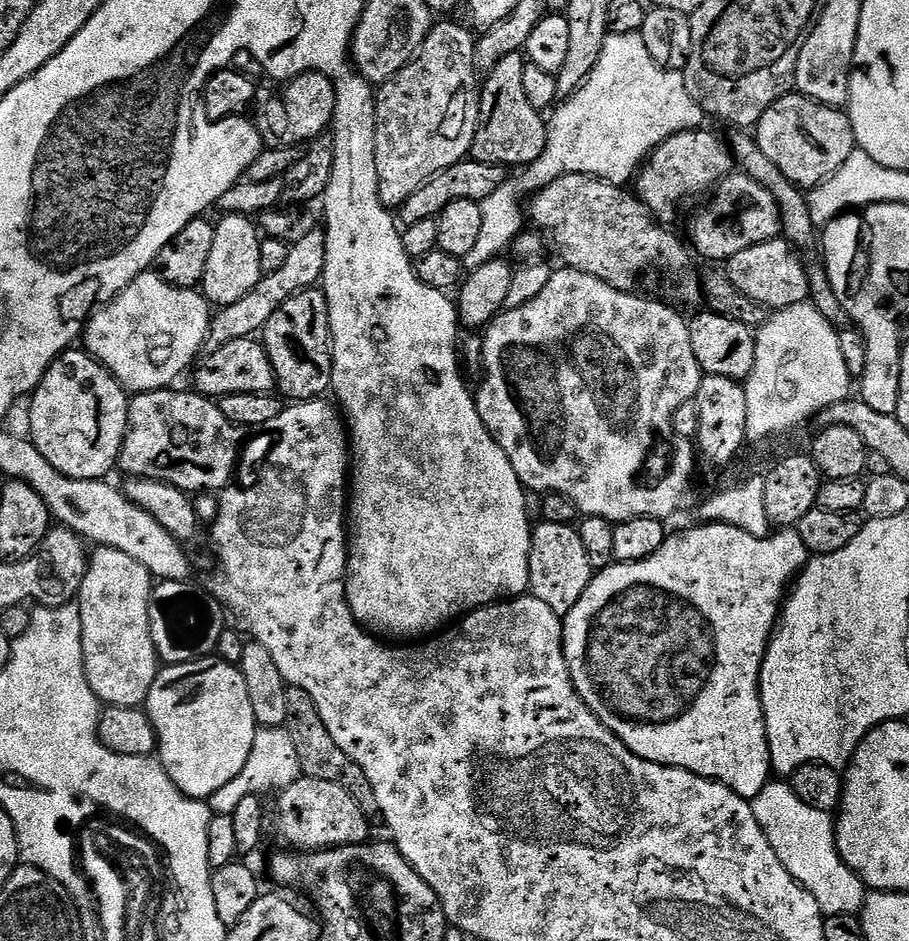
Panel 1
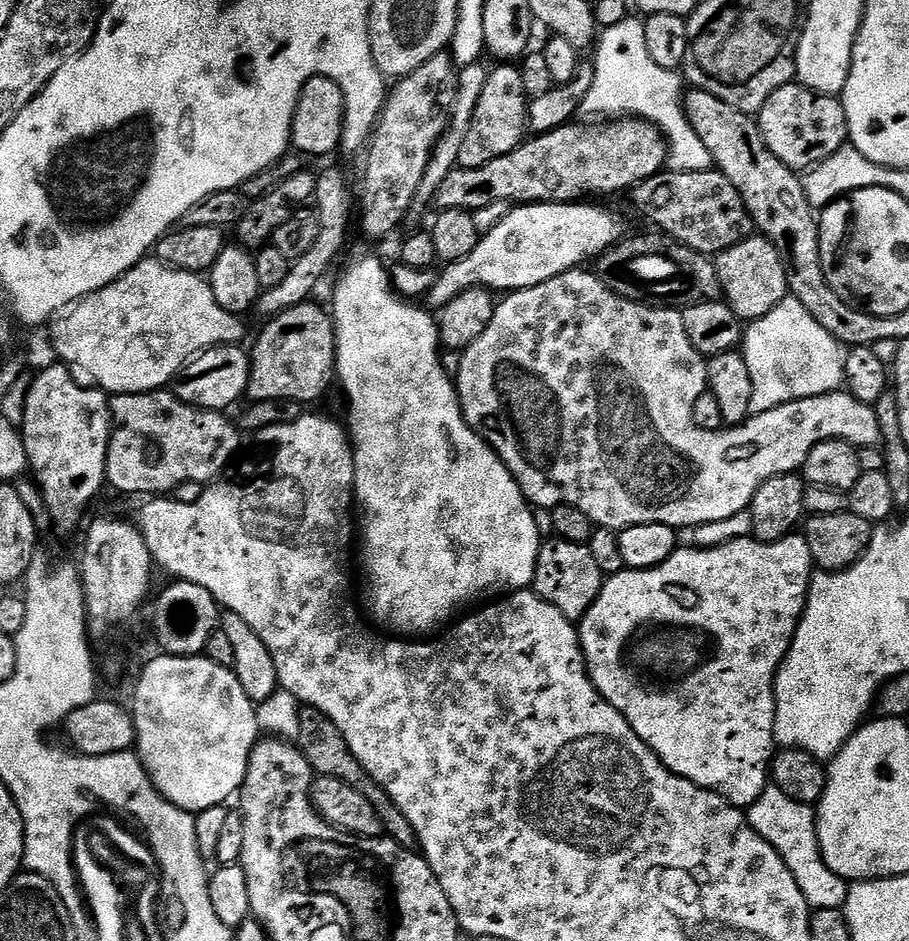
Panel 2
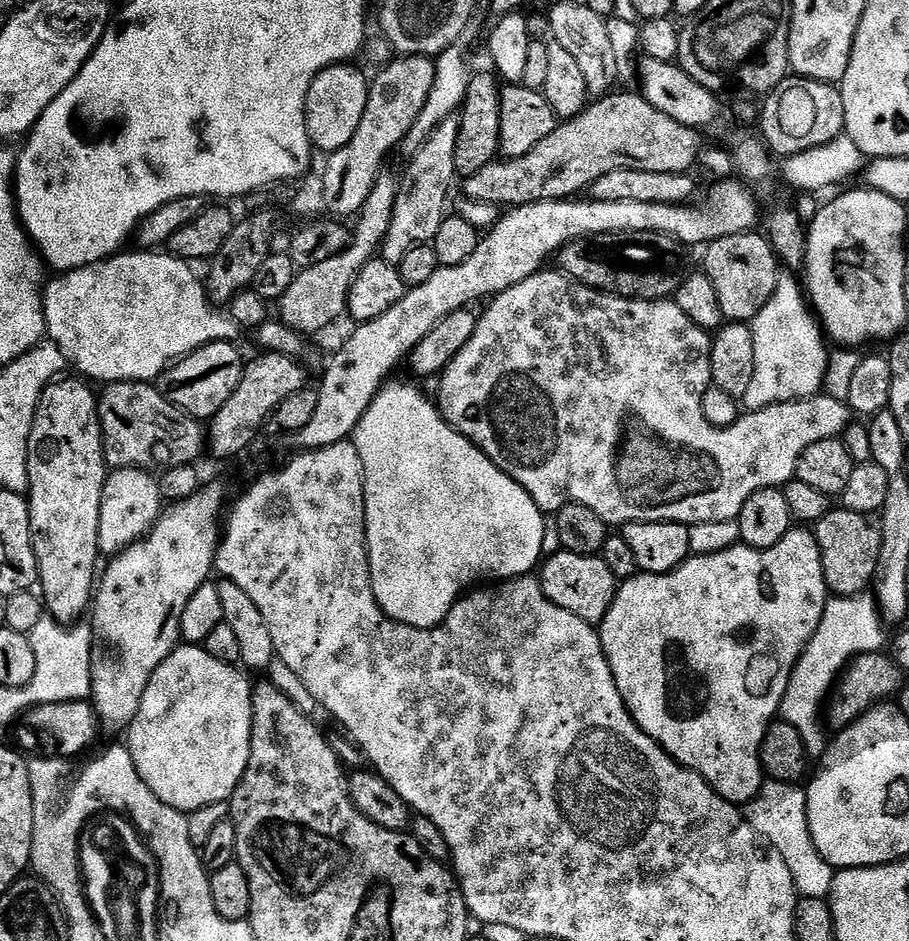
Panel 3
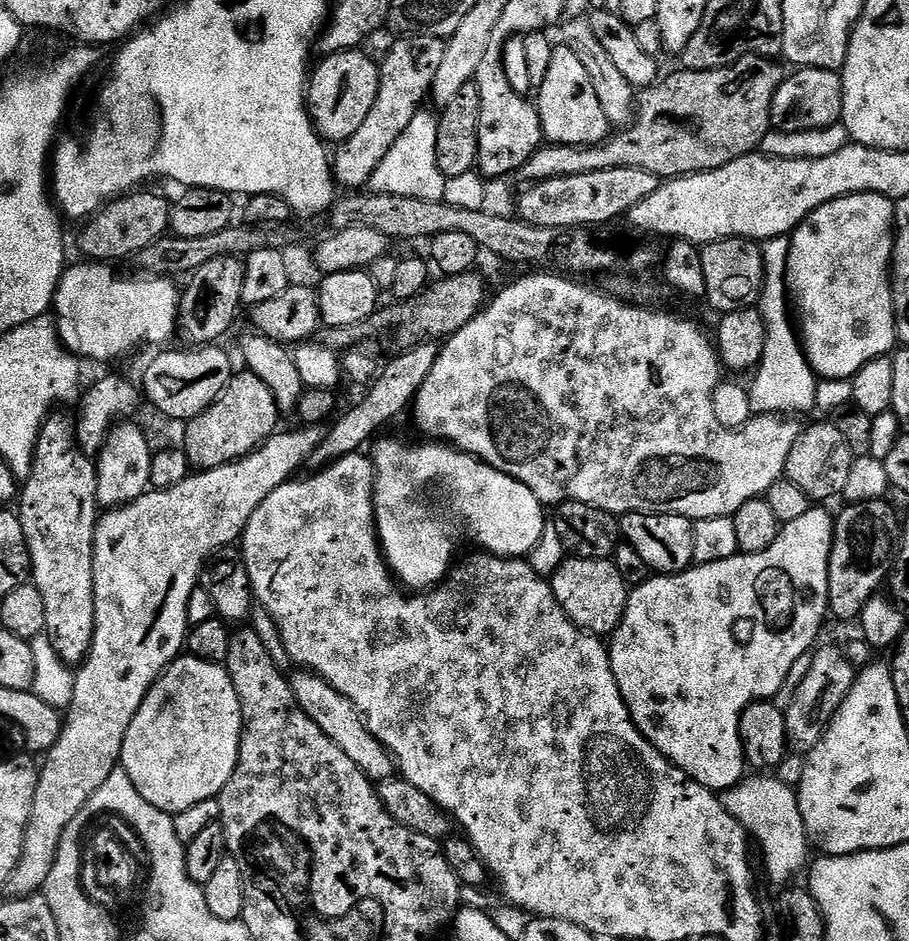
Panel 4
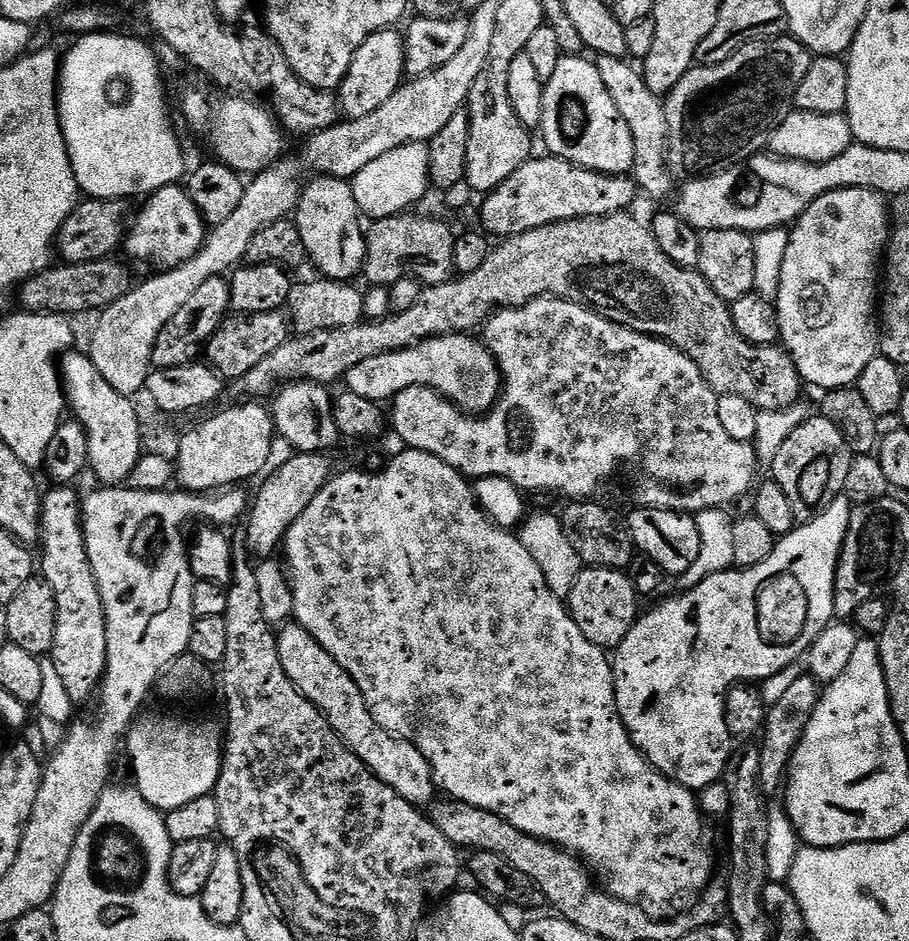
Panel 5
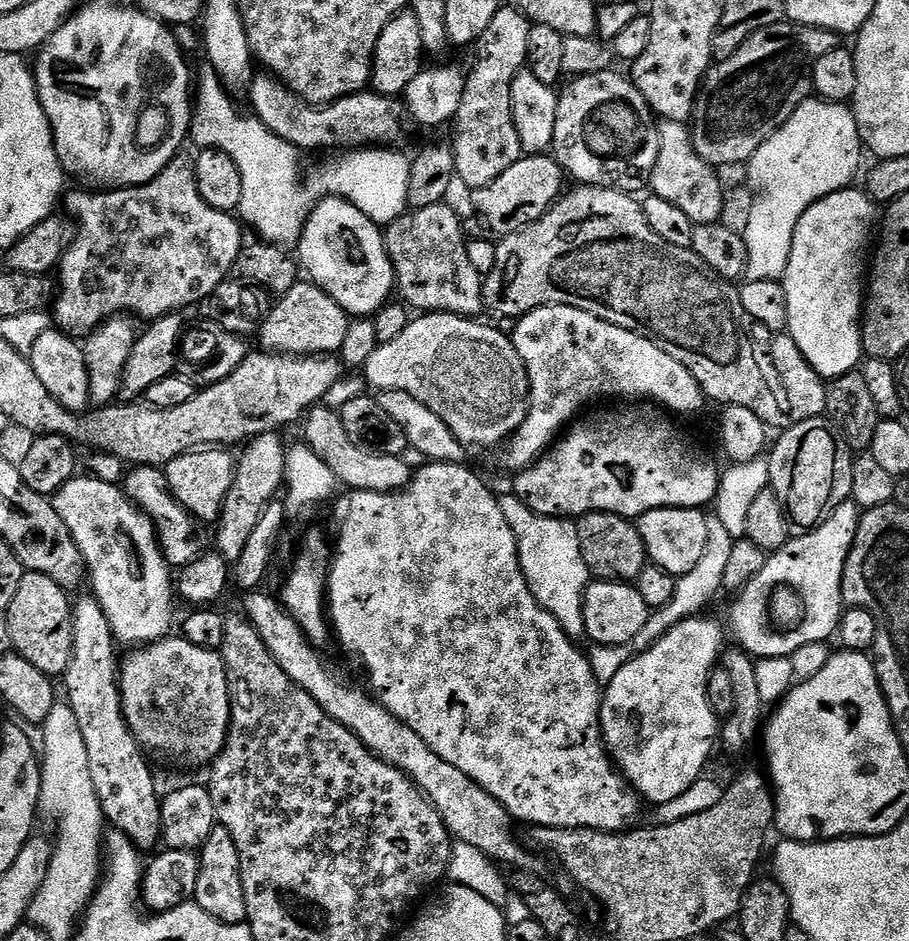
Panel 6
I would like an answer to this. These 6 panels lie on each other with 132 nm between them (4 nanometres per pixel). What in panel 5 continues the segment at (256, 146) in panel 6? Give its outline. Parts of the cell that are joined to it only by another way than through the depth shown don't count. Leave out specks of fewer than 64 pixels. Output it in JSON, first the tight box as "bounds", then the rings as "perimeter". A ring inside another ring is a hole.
{"bounds":[350,144,430,220],"perimeter":[[[407,144],[398,150],[390,150],[390,154],[382,154],[382,158],[370,162],[370,166],[362,166],[350,183],[361,213],[368,215],[369,212],[372,220],[407,213],[411,204],[418,203],[430,192],[428,144]]]}

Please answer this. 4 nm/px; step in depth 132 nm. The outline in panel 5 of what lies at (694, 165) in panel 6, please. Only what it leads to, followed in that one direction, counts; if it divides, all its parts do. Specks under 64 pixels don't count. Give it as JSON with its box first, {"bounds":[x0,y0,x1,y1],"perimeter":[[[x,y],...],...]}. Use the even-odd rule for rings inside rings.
{"bounds":[594,56,674,200],"perimeter":[[[596,56],[594,63],[598,74],[602,74],[602,83],[605,84],[606,90],[610,90],[610,98],[614,98],[614,106],[618,106],[618,114],[626,118],[630,134],[634,134],[636,161],[631,175],[636,181],[637,189],[643,195],[645,192],[656,200],[662,199],[663,196],[671,197],[674,172],[668,167],[668,123],[664,100],[648,89],[643,71],[635,63],[618,56]]]}

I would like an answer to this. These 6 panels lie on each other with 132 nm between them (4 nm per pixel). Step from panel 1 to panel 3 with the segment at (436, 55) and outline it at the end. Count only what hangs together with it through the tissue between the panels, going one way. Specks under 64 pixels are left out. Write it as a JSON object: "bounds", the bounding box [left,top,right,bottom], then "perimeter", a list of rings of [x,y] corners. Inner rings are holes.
{"bounds":[278,170,400,334],"perimeter":[[[388,170],[381,171],[380,177],[376,179],[370,190],[370,198],[366,198],[358,214],[358,219],[355,221],[356,232],[354,228],[354,235],[348,247],[334,258],[326,258],[326,262],[318,262],[318,266],[297,271],[294,282],[290,282],[290,290],[286,290],[286,294],[282,294],[278,302],[280,323],[301,334],[324,332],[340,315],[343,317],[347,313],[350,286],[354,286],[354,278],[358,278],[358,270],[362,270],[362,266],[366,266],[366,262],[381,251],[381,244],[390,227],[391,212],[394,210],[395,199],[398,198],[399,186],[400,180],[396,176],[392,177]]]}

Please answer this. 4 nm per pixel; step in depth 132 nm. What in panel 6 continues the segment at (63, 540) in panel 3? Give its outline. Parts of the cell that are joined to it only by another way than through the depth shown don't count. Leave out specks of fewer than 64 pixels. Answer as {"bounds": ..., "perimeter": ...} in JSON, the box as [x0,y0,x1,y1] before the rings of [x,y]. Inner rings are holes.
{"bounds":[62,594,162,850],"perimeter":[[[87,594],[79,601],[78,599],[72,606],[72,625],[74,626],[74,646],[72,647],[72,661],[70,666],[65,670],[62,677],[62,692],[66,695],[66,703],[70,706],[70,710],[74,710],[74,718],[78,718],[78,730],[82,730],[82,738],[86,741],[86,754],[90,758],[90,778],[94,781],[94,790],[98,794],[98,802],[102,806],[107,823],[111,825],[117,832],[121,832],[126,838],[130,838],[130,842],[135,848],[141,850],[147,850],[147,848],[155,849],[157,845],[161,843],[160,831],[162,830],[162,810],[160,809],[160,802],[162,799],[162,792],[156,789],[156,780],[152,777],[152,768],[149,757],[146,755],[140,743],[134,738],[134,734],[130,730],[130,726],[126,722],[124,717],[124,711],[122,710],[122,698],[120,697],[120,666],[121,661],[116,660],[116,648],[118,649],[118,641],[115,634],[112,633],[112,627],[110,626],[110,618],[106,618],[106,610],[102,610],[102,606],[97,602],[95,595]]]}

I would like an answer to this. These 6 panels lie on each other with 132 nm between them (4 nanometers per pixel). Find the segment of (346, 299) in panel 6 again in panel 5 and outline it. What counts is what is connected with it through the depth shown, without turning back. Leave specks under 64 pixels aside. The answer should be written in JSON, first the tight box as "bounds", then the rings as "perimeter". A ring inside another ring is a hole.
{"bounds":[294,175,368,282],"perimeter":[[[321,175],[312,178],[309,184],[307,181],[296,203],[294,219],[302,234],[307,259],[316,263],[321,277],[352,282],[363,273],[368,238],[365,225],[360,225],[362,213],[349,181]]]}

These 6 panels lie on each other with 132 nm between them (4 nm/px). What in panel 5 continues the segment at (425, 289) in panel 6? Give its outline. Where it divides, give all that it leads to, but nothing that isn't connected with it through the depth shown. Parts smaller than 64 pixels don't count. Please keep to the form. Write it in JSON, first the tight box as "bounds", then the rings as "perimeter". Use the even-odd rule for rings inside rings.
{"bounds":[363,214,456,286],"perimeter":[[[401,214],[399,216],[387,216],[381,220],[372,220],[366,235],[366,258],[364,259],[363,279],[368,279],[369,285],[390,286],[402,278],[419,280],[421,285],[444,284],[453,279],[456,267],[454,266],[454,242],[456,236],[440,220],[431,220],[428,216],[412,216],[413,214]]]}

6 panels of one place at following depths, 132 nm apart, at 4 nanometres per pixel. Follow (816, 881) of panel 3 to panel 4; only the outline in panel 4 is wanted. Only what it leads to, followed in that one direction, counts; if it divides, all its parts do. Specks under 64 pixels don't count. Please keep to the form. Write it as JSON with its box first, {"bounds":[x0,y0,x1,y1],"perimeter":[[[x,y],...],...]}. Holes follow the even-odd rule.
{"bounds":[722,774,809,886],"perimeter":[[[752,774],[733,788],[723,793],[722,803],[753,841],[760,843],[764,851],[764,860],[768,863],[768,876],[776,886],[788,886],[796,875],[805,871],[809,863],[808,831],[802,822],[800,797],[797,789],[780,780],[771,780],[768,774]],[[752,776],[752,777],[751,777]],[[756,839],[756,840],[755,840]],[[805,863],[805,864],[804,864]]]}

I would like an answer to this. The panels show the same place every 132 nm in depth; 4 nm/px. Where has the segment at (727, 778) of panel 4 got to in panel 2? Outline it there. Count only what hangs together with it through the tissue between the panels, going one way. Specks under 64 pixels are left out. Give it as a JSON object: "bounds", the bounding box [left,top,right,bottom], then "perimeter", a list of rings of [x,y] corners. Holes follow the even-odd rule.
{"bounds":[579,534,814,810],"perimeter":[[[793,534],[785,536],[783,540],[773,544],[764,544],[755,538],[745,538],[743,540],[731,540],[729,544],[723,544],[717,548],[687,547],[677,547],[673,556],[666,558],[666,562],[662,562],[653,568],[633,568],[619,572],[616,576],[607,577],[602,590],[598,594],[598,598],[594,602],[594,606],[590,606],[590,610],[584,615],[584,619],[579,621],[580,648],[584,652],[584,661],[588,667],[588,677],[594,682],[594,686],[602,694],[602,698],[606,698],[606,702],[610,702],[610,706],[614,706],[614,710],[618,710],[618,714],[622,714],[626,718],[626,722],[630,722],[634,734],[638,734],[638,738],[642,738],[642,742],[646,742],[646,746],[669,770],[690,782],[694,782],[699,788],[708,788],[710,791],[718,793],[722,799],[730,802],[736,808],[747,810],[770,784],[770,765],[774,755],[774,741],[776,739],[776,731],[774,730],[774,718],[776,717],[776,672],[780,669],[780,663],[784,661],[786,654],[790,650],[796,627],[800,624],[800,615],[803,614],[804,607],[808,605],[808,585],[811,584],[814,575],[810,546],[804,541],[803,535]]]}

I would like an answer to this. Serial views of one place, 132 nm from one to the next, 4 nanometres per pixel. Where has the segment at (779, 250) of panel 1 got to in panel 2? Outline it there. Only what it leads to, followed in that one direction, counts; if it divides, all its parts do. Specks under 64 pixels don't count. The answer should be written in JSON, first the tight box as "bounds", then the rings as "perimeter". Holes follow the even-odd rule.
{"bounds":[714,234,789,322],"perimeter":[[[753,234],[724,252],[717,252],[714,263],[723,299],[742,322],[751,322],[770,314],[770,310],[774,310],[774,306],[789,295],[784,259],[762,235]]]}

